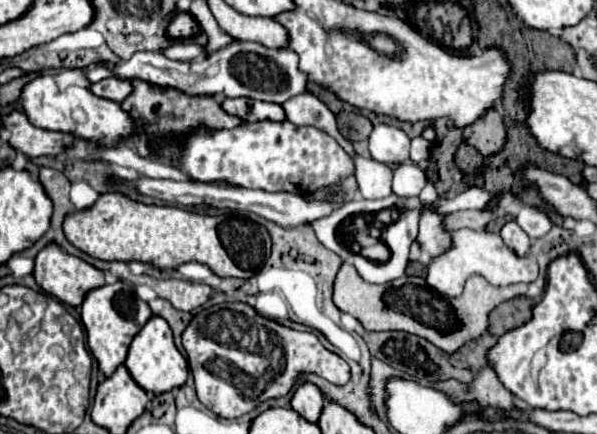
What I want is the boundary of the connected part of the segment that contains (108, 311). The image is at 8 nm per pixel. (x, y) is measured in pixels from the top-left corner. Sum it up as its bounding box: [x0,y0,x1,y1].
[81,280,151,376]

